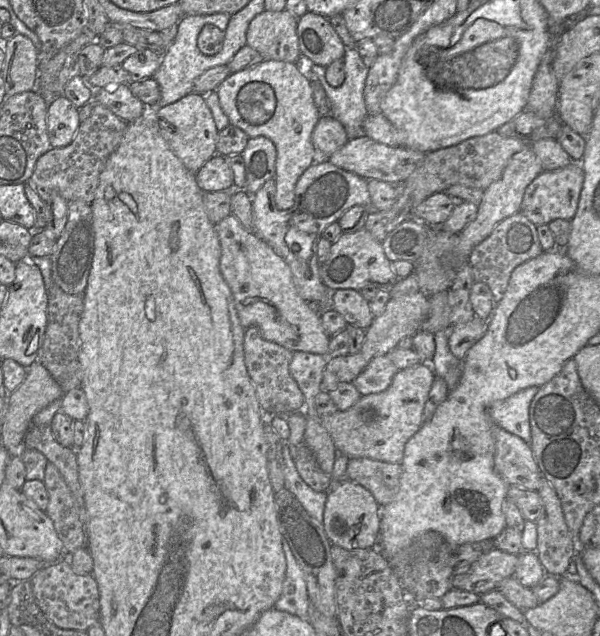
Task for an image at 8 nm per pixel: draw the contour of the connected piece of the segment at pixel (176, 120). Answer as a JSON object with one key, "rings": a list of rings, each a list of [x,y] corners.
{"rings":[[[192,92],[157,111],[157,122],[161,135],[172,152],[191,172],[197,172],[211,157],[217,154],[219,131],[204,98],[205,95]]]}

